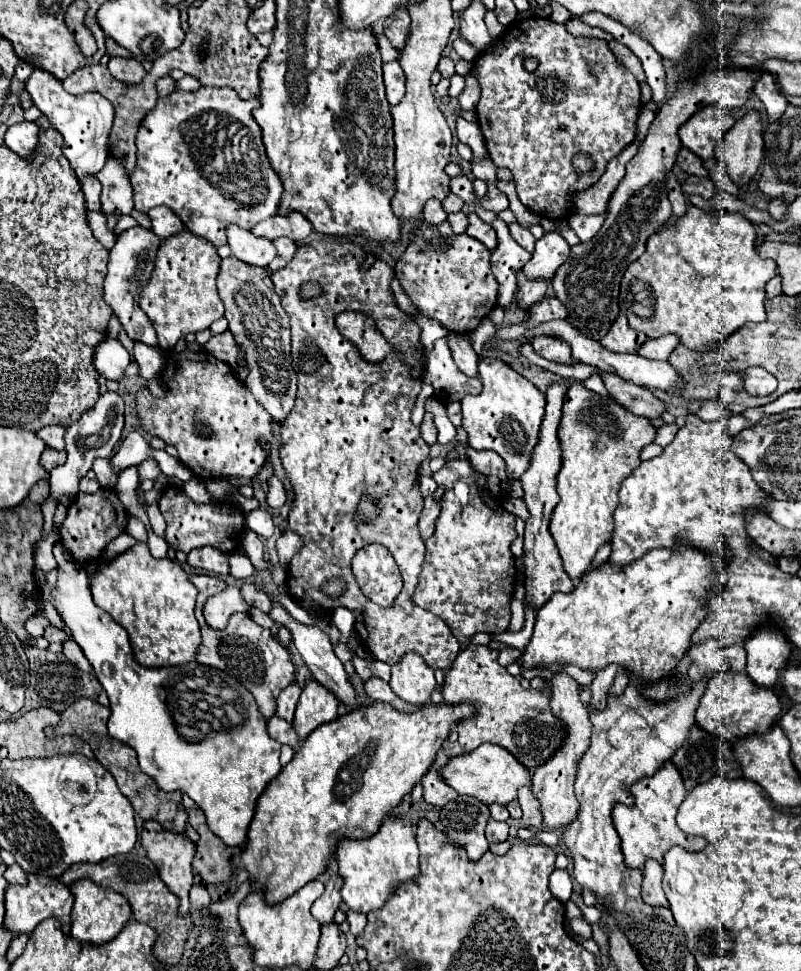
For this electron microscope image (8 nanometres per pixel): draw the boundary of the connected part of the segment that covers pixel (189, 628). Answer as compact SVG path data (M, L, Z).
M136 543L134 547L116 555L108 565L100 567L90 581L90 589L94 603L102 607L106 613L110 613L112 619L128 631L134 659L140 665L168 667L168 665L186 665L188 661L194 659L194 653L200 645L200 625L194 617L196 589L190 583L186 571L180 567L180 563L170 559L156 559L150 555L146 543Z

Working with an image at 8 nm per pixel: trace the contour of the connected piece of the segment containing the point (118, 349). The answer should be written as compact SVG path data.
M114 337L104 339L98 345L96 353L94 353L94 367L106 379L120 381L122 375L124 375L124 369L128 367L128 363L130 363L130 353Z

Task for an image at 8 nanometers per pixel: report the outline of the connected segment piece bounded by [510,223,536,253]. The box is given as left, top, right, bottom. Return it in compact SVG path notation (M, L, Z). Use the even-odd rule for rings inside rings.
M514 223L514 225L510 225L510 233L512 233L512 237L516 239L516 243L518 243L522 249L526 249L528 253L534 251L536 239L534 239L534 235L530 233L530 229L526 229L526 227Z

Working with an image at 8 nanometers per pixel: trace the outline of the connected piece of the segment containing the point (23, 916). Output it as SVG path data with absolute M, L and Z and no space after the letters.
M30 875L26 885L8 885L6 887L6 927L14 933L30 935L34 927L46 917L58 917L62 923L62 931L70 935L70 911L74 905L74 897L70 889L58 879L44 875Z

